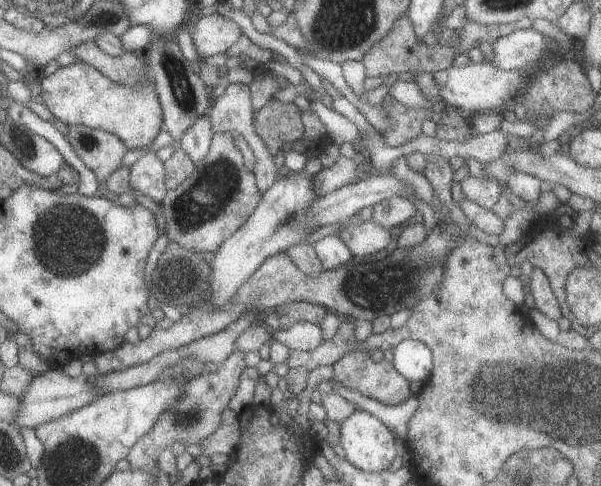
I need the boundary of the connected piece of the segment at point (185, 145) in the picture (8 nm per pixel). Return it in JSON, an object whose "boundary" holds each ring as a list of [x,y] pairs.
{"boundary":[[[205,113],[196,118],[192,125],[186,128],[179,137],[181,150],[191,159],[194,165],[199,164],[200,160],[207,154],[211,134],[211,125]]]}

